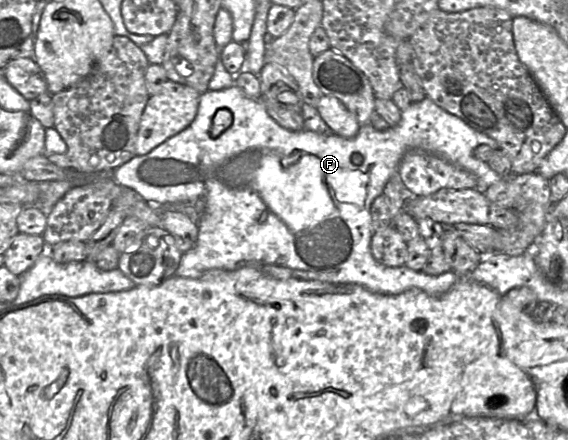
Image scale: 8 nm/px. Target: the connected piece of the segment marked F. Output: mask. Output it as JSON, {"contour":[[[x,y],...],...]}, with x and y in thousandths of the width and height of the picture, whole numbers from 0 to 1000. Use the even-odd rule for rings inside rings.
{"contour":[[[412,193],[357,211],[345,266],[327,293],[262,348],[238,352],[201,384],[199,402],[210,418],[243,436],[269,470],[359,455],[361,475],[349,507],[347,550],[336,568],[320,577],[306,623],[313,630],[347,632],[373,611],[417,614],[477,602],[502,611],[507,632],[627,648],[676,670],[739,659],[757,673],[775,673],[810,639],[801,618],[792,614],[775,625],[755,625],[715,602],[685,607],[657,584],[651,566],[657,536],[653,464],[674,439],[680,416],[701,395],[713,348],[727,339],[748,343],[829,391],[840,405],[836,430],[852,436],[884,402],[856,368],[835,357],[833,343],[843,330],[879,339],[866,314],[783,252],[754,218],[710,250],[697,286],[665,298],[648,277],[632,291],[627,309],[606,314],[590,302],[569,307],[540,293],[526,300],[505,295],[475,266],[458,225],[433,218]],[[393,245],[408,257],[408,282],[373,314],[370,293],[375,266]]]}

